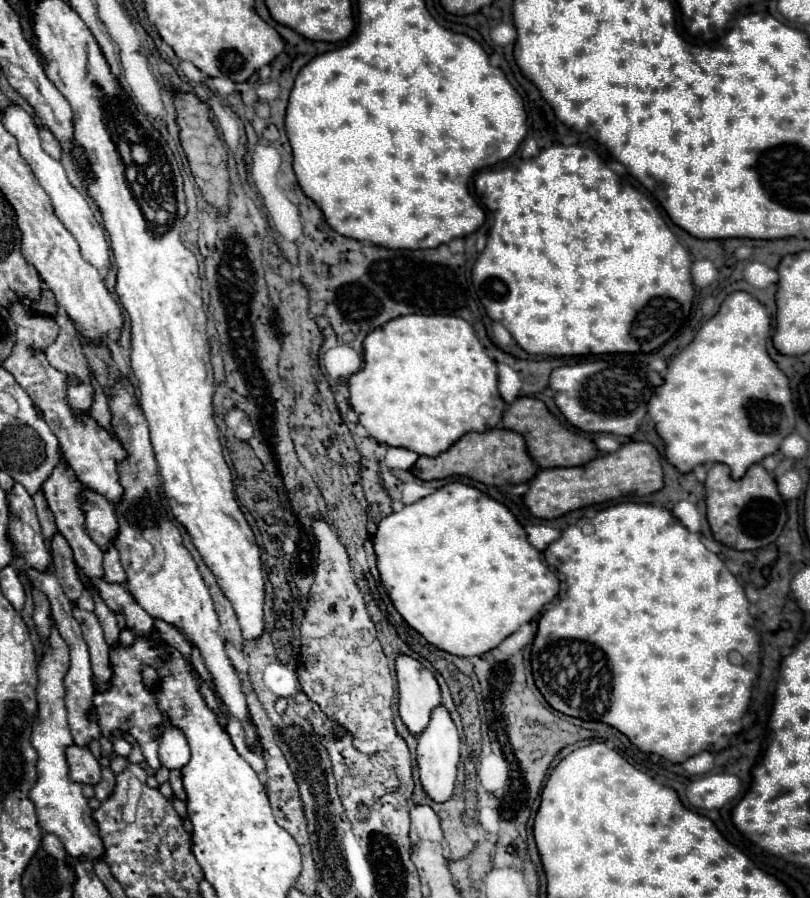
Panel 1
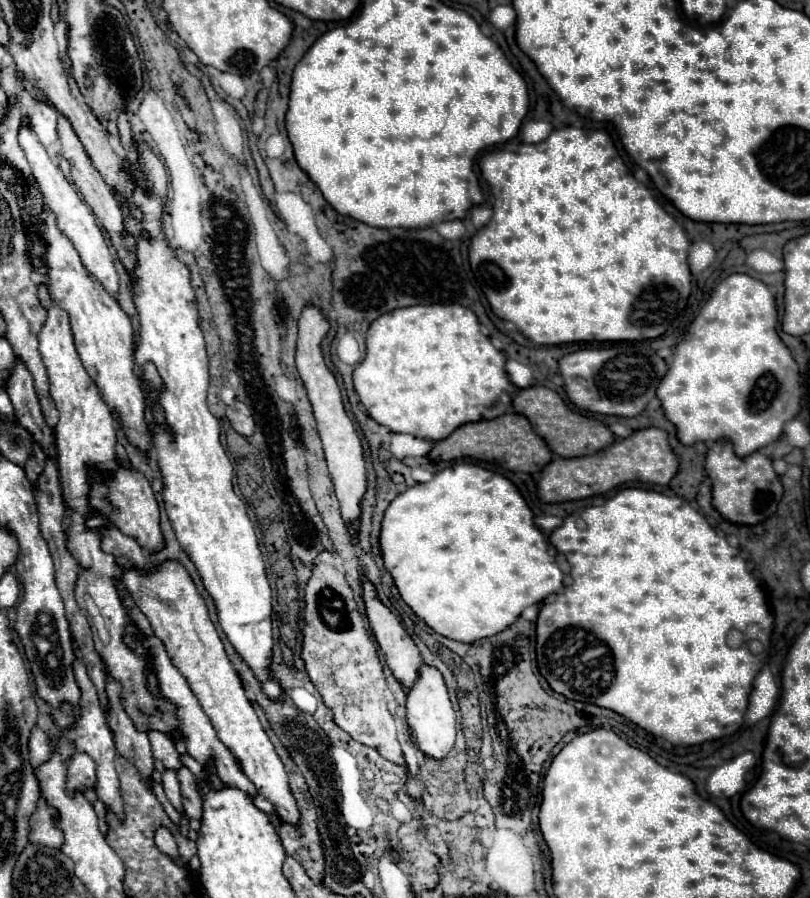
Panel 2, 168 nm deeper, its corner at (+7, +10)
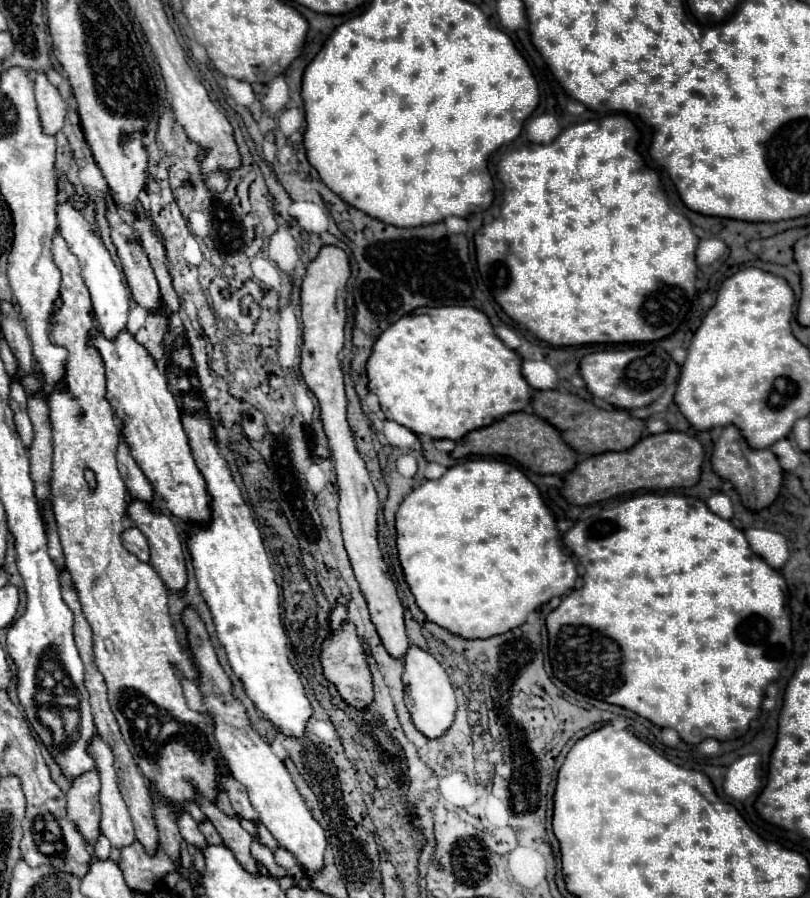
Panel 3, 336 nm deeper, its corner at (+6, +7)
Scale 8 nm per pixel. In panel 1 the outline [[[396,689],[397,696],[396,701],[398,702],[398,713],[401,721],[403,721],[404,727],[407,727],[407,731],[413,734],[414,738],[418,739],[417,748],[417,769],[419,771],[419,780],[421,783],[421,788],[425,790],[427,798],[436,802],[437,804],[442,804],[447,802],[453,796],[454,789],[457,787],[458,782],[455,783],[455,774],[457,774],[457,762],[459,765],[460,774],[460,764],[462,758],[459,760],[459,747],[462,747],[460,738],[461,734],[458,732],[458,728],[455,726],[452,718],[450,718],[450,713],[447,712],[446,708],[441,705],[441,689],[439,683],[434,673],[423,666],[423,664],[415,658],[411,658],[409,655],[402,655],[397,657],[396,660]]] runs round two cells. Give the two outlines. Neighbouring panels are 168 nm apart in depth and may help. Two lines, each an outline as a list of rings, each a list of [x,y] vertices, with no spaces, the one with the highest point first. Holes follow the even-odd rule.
[[[402,655],[396,660],[396,689],[398,702],[398,713],[404,727],[418,739],[431,721],[431,714],[441,705],[441,689],[434,673],[423,666],[423,664],[409,655]]]
[[[438,706],[436,710],[431,714],[431,721],[427,725],[427,728],[423,731],[423,734],[418,738],[417,748],[417,769],[419,771],[419,780],[421,783],[421,788],[425,790],[427,798],[436,802],[437,804],[442,804],[447,802],[453,796],[454,789],[457,787],[458,782],[455,783],[455,774],[457,774],[457,762],[459,765],[459,774],[460,774],[460,764],[462,758],[459,760],[459,747],[462,747],[460,738],[461,734],[458,732],[458,728],[455,726],[452,718],[450,718],[450,713],[447,712],[446,708],[443,706]]]

